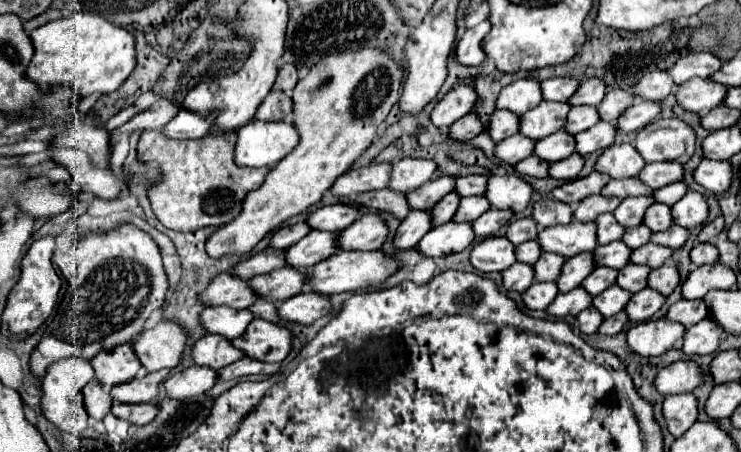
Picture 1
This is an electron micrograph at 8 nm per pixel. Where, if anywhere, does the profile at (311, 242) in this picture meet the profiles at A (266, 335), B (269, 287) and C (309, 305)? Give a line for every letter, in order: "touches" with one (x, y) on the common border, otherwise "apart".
A: apart
B: touches (297, 269)
C: apart

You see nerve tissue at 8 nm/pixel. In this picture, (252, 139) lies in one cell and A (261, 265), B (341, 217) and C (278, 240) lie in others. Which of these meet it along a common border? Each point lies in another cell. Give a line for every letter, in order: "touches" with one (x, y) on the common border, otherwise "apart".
A: apart
B: apart
C: apart

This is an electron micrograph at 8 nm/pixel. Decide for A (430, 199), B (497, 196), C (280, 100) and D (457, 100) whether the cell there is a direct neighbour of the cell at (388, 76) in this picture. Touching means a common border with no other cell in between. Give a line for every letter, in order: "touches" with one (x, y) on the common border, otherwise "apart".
A: apart
B: apart
C: touches (291, 101)
D: apart

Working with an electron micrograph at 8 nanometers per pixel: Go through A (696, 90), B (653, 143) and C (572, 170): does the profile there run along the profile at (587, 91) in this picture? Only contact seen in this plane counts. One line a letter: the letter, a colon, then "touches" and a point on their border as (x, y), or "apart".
A: apart
B: apart
C: apart

